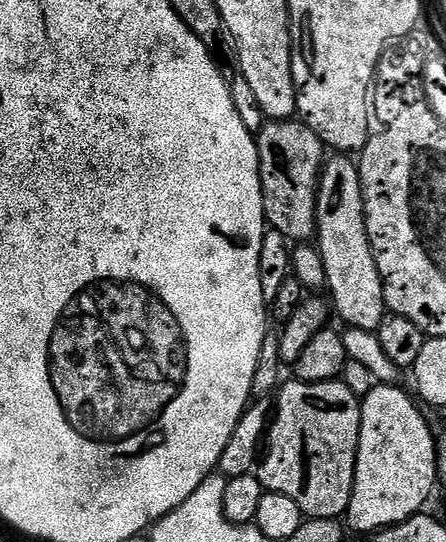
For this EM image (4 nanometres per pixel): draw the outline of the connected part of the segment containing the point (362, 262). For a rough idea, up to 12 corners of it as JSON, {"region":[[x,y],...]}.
{"region":[[334,155],[318,178],[316,248],[352,329],[388,315],[362,175]]}

